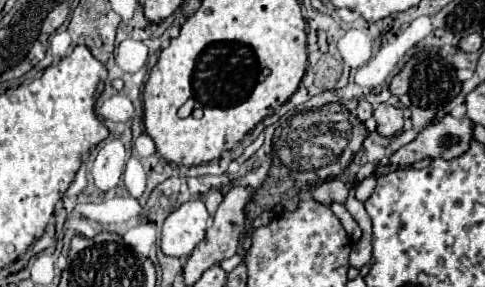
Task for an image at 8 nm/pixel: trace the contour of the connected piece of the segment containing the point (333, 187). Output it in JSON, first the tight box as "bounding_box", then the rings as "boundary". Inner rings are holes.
{"bounding_box":[312,178,348,206],"boundary":[[[332,178],[332,180],[320,182],[312,190],[312,196],[314,196],[316,202],[320,202],[324,206],[330,206],[332,202],[344,204],[346,202],[346,196],[348,196],[348,188],[346,188],[346,184],[340,178]]]}

